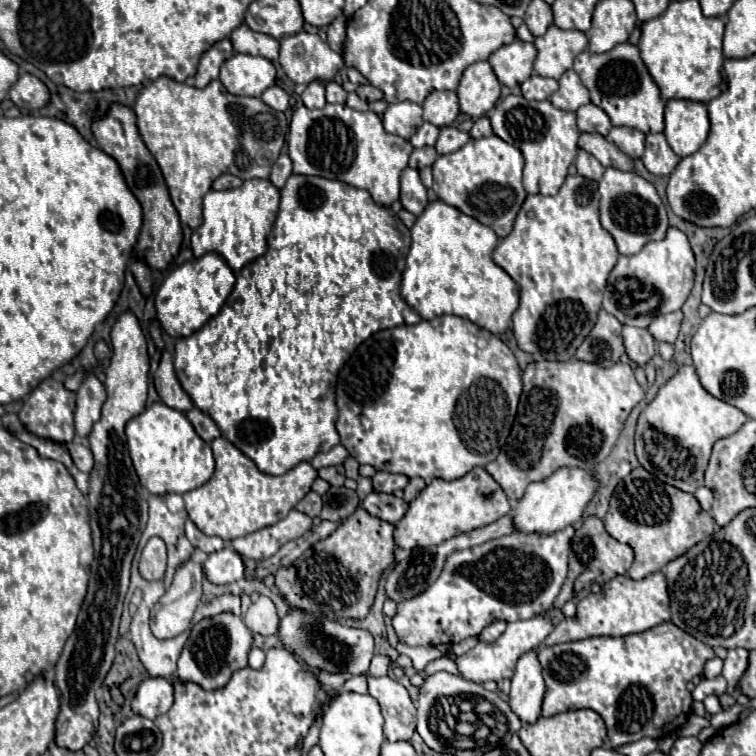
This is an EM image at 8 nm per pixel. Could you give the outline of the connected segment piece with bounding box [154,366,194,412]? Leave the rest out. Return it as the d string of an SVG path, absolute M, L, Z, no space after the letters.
M158 366L154 384L156 384L156 392L160 394L160 398L166 406L176 408L180 412L188 412L194 406L190 396L182 390L172 366Z

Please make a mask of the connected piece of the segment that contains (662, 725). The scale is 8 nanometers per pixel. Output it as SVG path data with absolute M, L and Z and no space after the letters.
M672 622L658 624L646 632L610 638L584 638L576 642L564 642L538 648L538 662L542 664L542 676L546 682L546 694L542 704L542 716L554 716L574 708L592 708L602 716L608 728L608 740L614 748L640 738L662 738L678 732L686 722L692 706L692 694L688 684L694 676L704 672L704 664L714 658L714 652L704 642L692 638Z

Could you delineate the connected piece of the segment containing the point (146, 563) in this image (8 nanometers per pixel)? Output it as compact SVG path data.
M150 538L142 558L140 558L140 574L146 580L162 580L166 572L166 560L168 554L164 550L164 540L162 538Z

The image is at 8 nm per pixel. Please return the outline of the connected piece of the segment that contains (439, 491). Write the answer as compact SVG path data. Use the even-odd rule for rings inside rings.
M474 468L466 476L450 482L434 478L410 502L408 514L404 514L404 518L396 524L394 540L400 548L406 548L406 550L412 550L416 546L434 546L434 544L446 542L456 534L488 526L490 522L506 516L510 508L512 506L504 490L496 484L496 480L484 468Z

